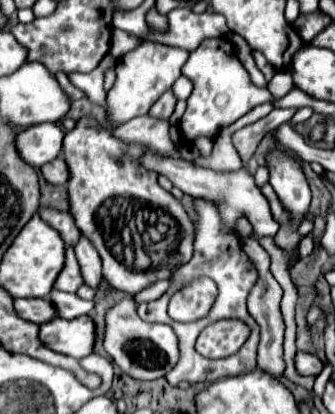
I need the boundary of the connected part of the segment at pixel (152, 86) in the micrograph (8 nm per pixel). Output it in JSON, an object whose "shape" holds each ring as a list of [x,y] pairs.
{"shape":[[[144,42],[128,54],[124,54],[116,64],[116,82],[108,90],[108,112],[118,124],[128,122],[134,116],[148,114],[150,106],[168,90],[180,76],[180,68],[188,60],[188,50]]]}

